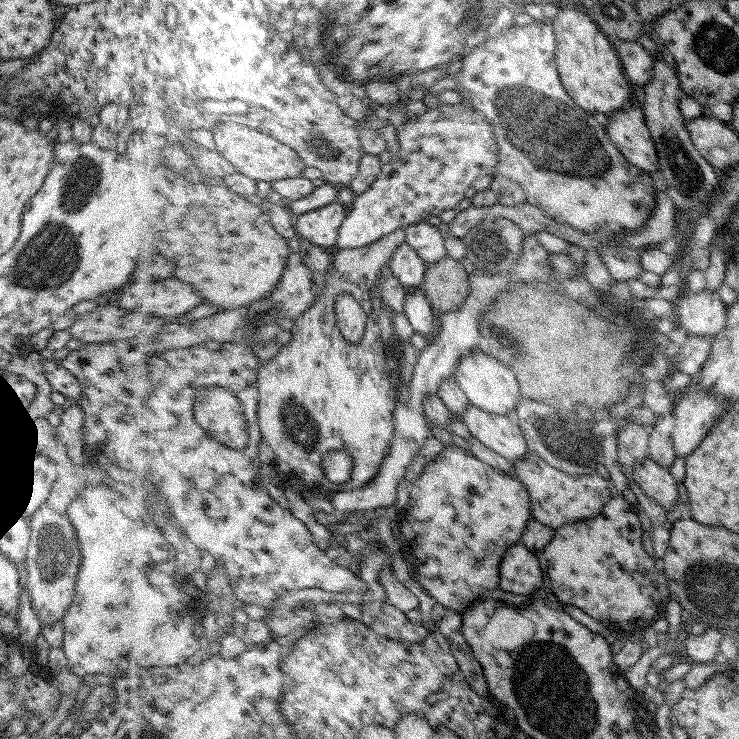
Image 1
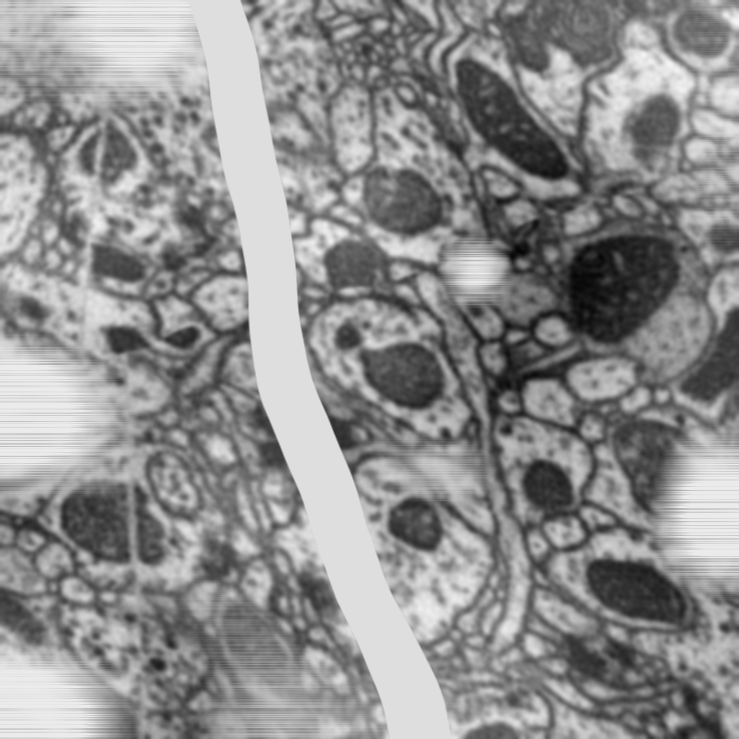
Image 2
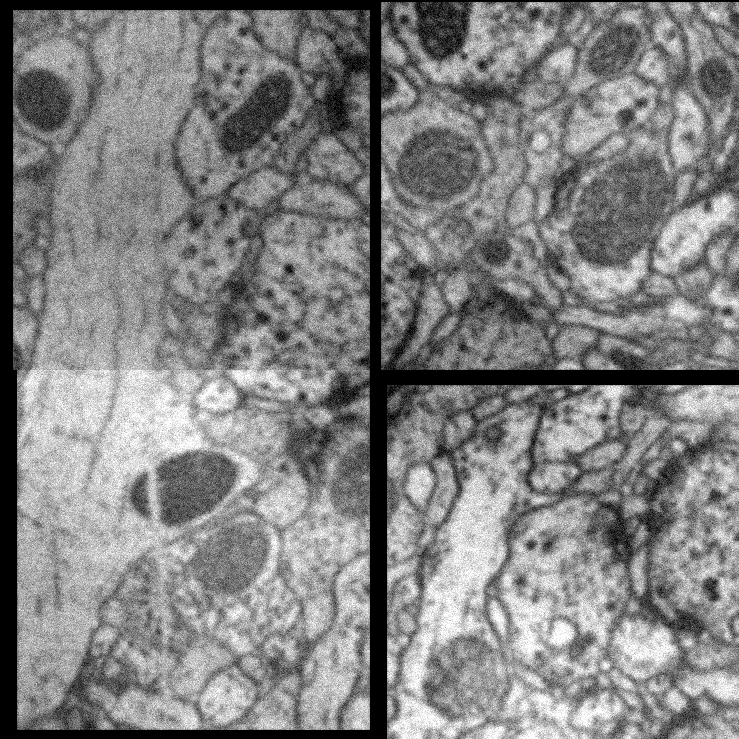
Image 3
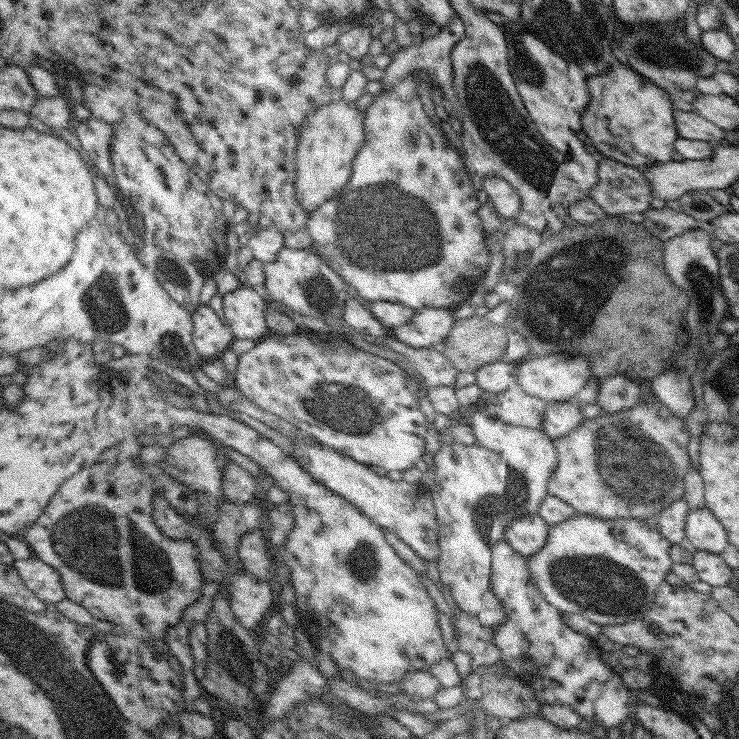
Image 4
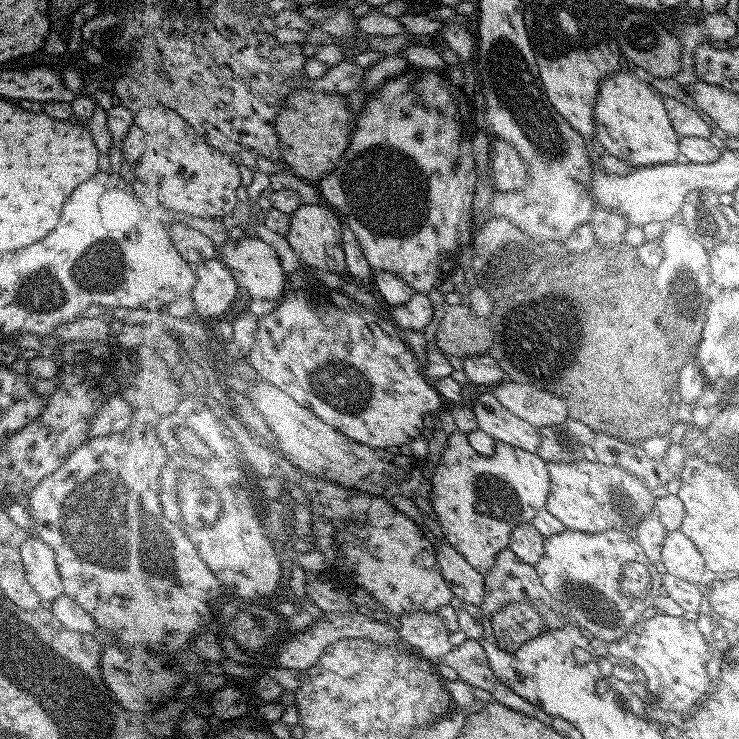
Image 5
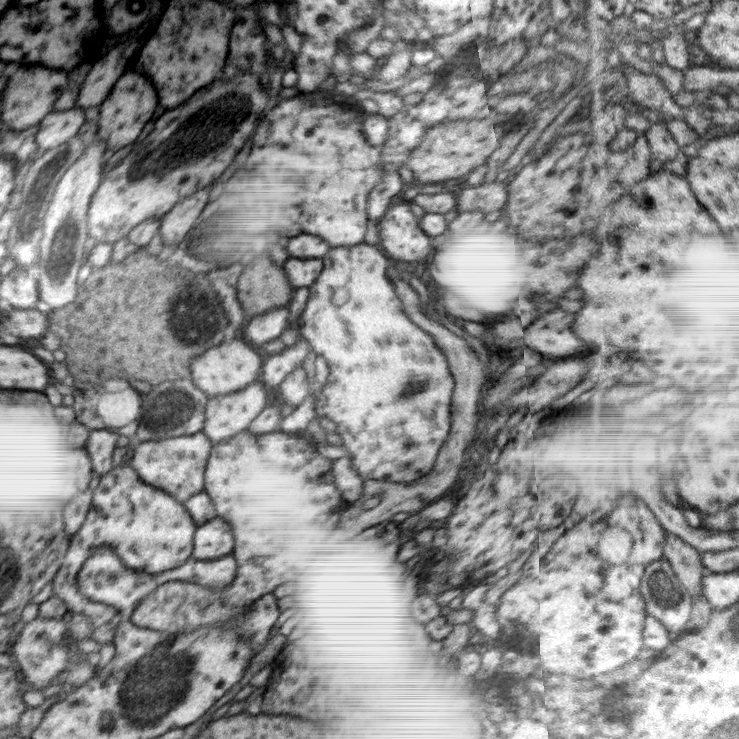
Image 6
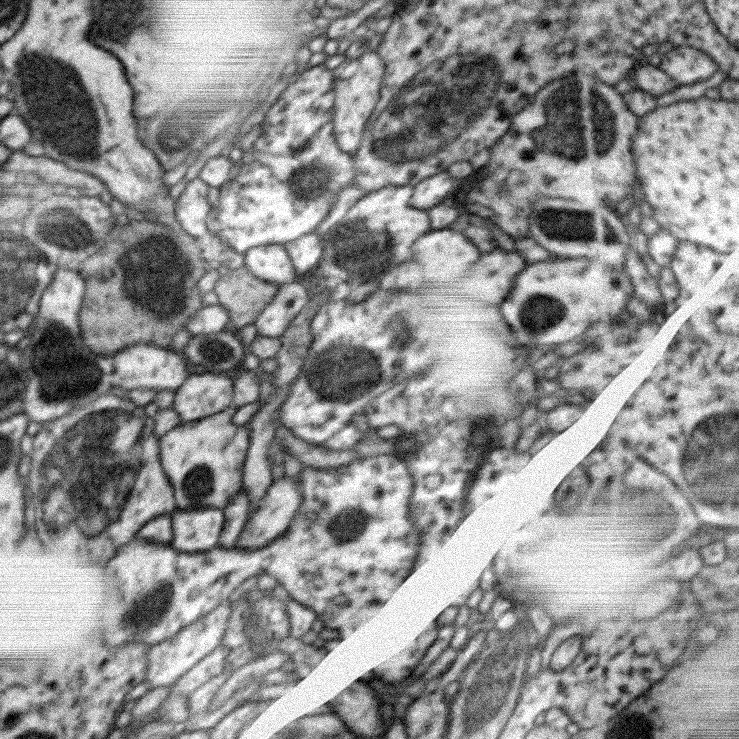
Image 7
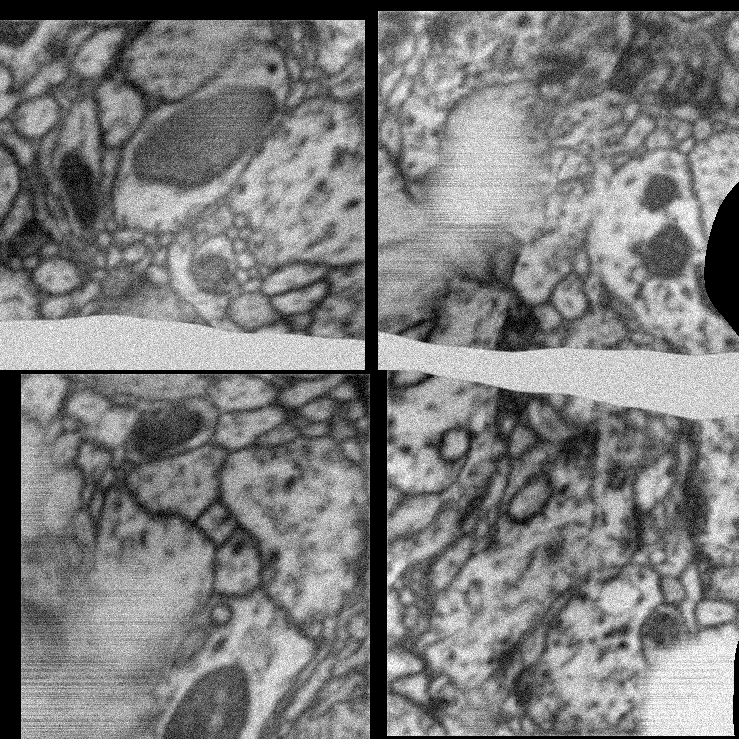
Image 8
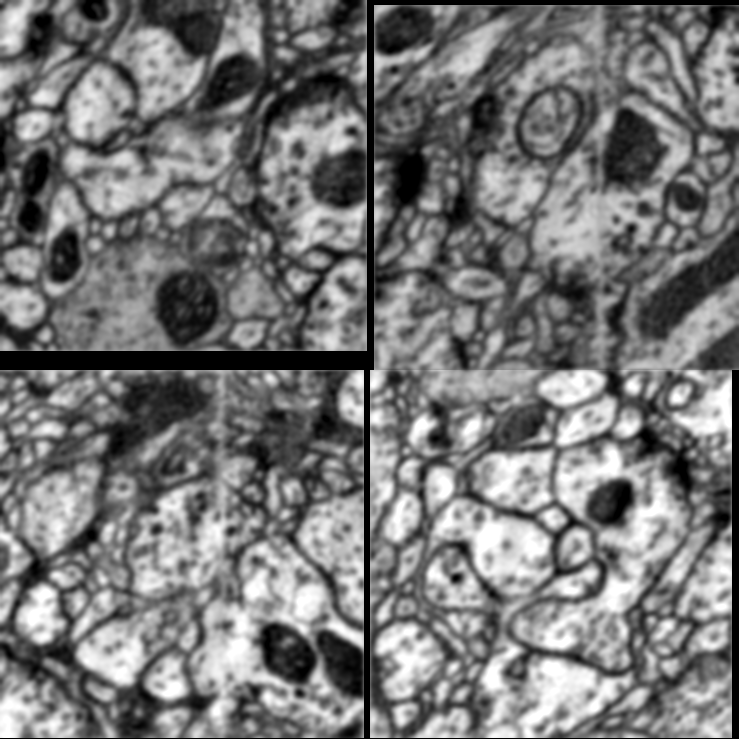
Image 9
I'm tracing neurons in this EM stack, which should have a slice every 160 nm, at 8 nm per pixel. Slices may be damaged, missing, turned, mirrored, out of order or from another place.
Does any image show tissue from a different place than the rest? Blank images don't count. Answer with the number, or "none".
3

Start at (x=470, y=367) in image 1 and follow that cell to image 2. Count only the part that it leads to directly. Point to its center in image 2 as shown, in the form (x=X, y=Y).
(x=599, y=380)

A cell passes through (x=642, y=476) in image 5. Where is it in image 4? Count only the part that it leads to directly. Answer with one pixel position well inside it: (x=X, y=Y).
(x=613, y=394)

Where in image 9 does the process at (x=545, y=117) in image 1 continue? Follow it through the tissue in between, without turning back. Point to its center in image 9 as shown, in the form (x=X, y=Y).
(x=113, y=184)

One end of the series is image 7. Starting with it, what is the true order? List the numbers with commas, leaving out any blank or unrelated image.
7, 2, 4, 5, 9, 6, 8, 1

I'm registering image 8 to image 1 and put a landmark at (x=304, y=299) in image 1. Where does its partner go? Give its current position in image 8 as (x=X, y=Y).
(x=501, y=270)

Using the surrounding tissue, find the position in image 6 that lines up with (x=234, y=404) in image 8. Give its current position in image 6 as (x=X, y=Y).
(x=227, y=385)

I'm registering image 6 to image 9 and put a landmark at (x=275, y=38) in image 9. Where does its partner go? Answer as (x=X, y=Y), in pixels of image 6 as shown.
(x=284, y=31)

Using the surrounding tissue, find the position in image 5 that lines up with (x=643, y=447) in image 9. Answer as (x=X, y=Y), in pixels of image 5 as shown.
(x=454, y=444)

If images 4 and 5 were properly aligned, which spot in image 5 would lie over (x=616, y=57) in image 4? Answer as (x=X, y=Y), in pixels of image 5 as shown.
(x=625, y=48)

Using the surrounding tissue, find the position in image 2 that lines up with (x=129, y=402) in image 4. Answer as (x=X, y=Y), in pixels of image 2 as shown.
(x=121, y=381)

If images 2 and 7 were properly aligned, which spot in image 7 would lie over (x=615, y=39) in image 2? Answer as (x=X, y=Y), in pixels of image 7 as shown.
(x=92, y=17)

